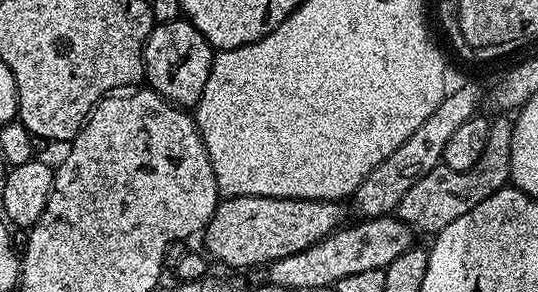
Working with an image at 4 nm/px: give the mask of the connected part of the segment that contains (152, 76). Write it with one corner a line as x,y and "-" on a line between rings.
182,17
158,23
145,42
145,79
168,103
186,109
196,108
199,97
203,97
203,85
207,85
214,54
214,48
209,46
203,33
199,33
188,19

